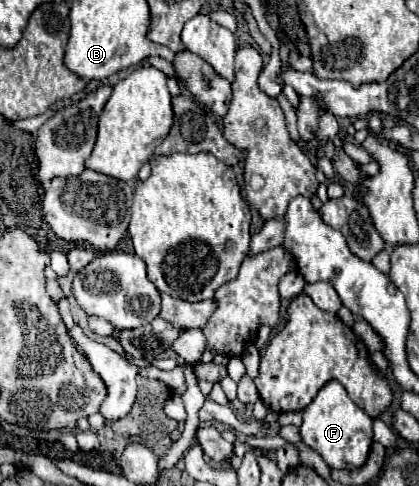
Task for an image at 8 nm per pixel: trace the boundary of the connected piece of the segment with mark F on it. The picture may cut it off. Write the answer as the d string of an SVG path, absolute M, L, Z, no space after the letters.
M330 379L314 397L314 401L302 411L302 427L300 427L300 435L302 441L306 445L310 445L312 449L316 449L324 461L332 467L332 469L354 469L354 467L362 467L362 463L366 463L366 455L370 453L370 443L372 443L372 419L370 415L366 415L346 393L344 385L336 379Z

